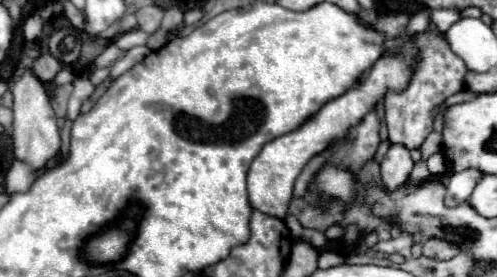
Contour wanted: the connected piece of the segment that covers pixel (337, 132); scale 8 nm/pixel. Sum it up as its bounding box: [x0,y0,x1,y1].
[247,40,409,218]

